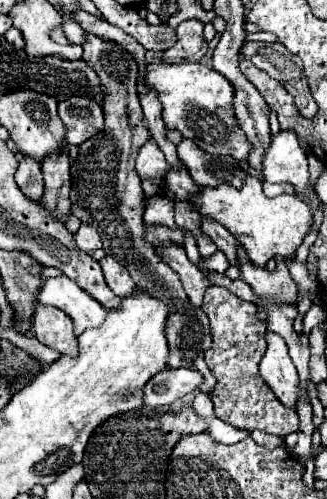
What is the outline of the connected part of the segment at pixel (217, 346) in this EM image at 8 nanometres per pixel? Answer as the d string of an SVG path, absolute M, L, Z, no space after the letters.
M210 286L202 310L210 318L212 332L212 348L204 354L204 360L216 376L216 386L210 392L216 416L242 430L264 430L274 436L296 432L298 414L292 408L282 406L270 388L266 388L262 376L258 376L258 364L266 352L266 324L258 320L258 308L250 302L238 300L226 288Z

